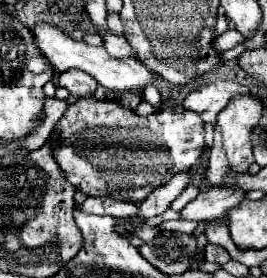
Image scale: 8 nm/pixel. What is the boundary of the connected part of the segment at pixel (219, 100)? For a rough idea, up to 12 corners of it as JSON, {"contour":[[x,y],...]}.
{"contour":[[216,81],[192,91],[184,109],[214,125],[224,105],[248,89]]}

